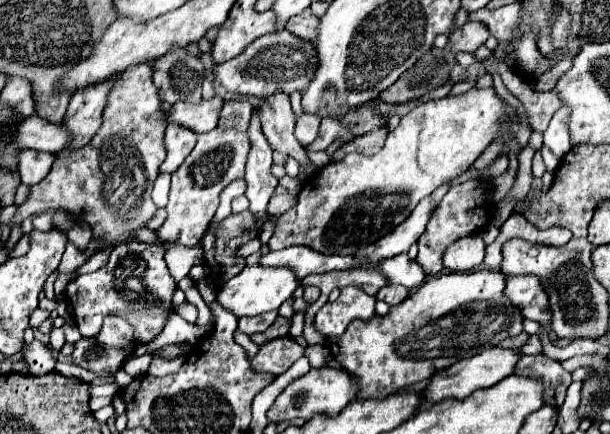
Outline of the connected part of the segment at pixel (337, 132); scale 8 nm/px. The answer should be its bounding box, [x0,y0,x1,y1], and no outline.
[308,119,352,151]

